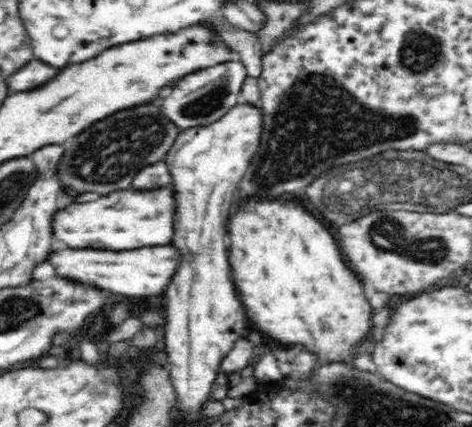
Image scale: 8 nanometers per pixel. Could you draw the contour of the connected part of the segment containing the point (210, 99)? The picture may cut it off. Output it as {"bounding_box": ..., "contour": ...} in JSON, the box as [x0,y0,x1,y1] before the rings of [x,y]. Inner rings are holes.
{"bounding_box":[159,62,247,130],"contour":[[[224,62],[211,68],[183,76],[159,101],[159,110],[167,120],[175,123],[182,130],[195,126],[204,126],[217,121],[226,114],[237,102],[239,90],[246,80],[247,70],[241,62]]]}

